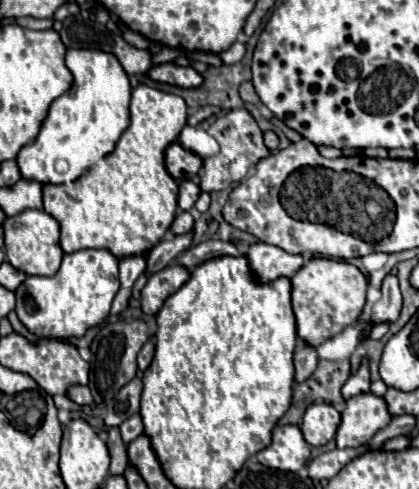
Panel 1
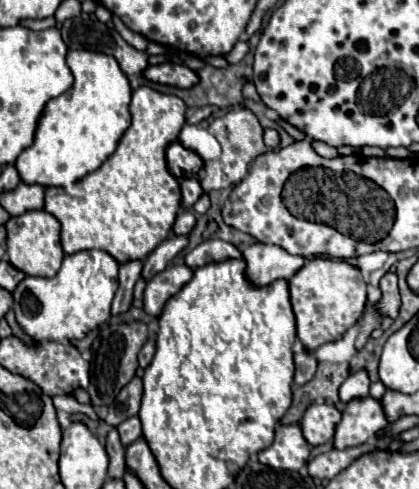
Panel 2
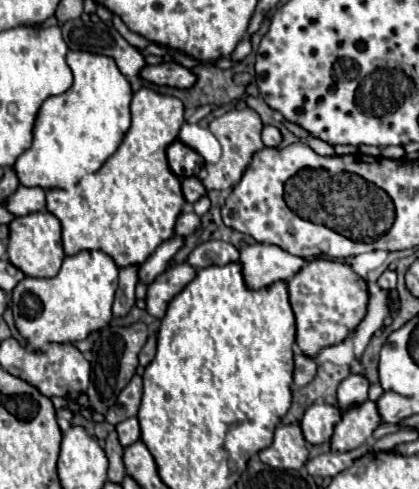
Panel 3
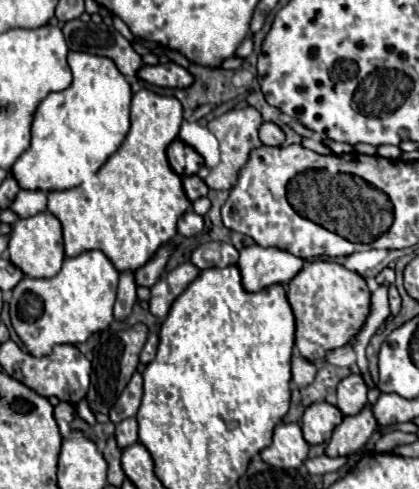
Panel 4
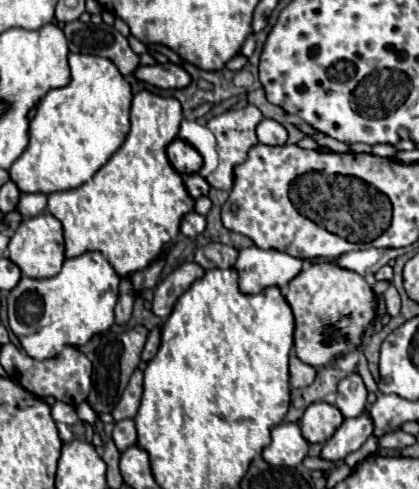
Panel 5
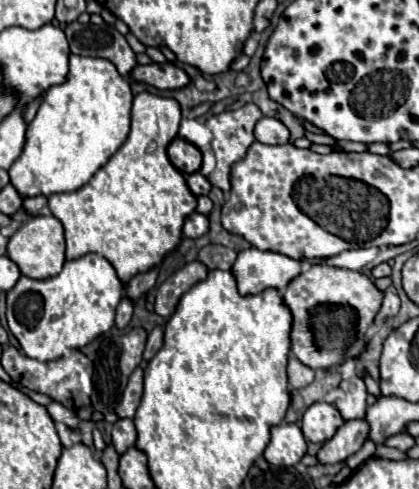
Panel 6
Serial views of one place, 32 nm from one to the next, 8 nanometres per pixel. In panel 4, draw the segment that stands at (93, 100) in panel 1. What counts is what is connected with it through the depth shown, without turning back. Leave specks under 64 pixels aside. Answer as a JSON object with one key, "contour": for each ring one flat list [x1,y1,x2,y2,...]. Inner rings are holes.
{"contour":[[70,52,68,64,74,76,72,84,64,92,50,94,46,100,42,100,32,122,32,144,12,166,12,172,16,172,16,180,20,188,28,188,28,190,38,188,44,192,74,188,86,176,94,174,118,150,124,136,128,134,132,90,126,78,116,68,116,64,106,56,94,56,86,52]]}

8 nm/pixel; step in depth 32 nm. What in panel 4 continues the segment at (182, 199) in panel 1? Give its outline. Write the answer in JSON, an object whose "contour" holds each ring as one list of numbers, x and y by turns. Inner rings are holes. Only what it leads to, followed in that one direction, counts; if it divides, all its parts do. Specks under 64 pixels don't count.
{"contour":[[188,176,188,178,184,178,184,180,182,180,182,186,184,186,184,192,186,192,186,196,188,196,190,202,194,202,194,200,198,200,198,198,202,198,202,196,208,194,206,184,204,184,198,176]]}

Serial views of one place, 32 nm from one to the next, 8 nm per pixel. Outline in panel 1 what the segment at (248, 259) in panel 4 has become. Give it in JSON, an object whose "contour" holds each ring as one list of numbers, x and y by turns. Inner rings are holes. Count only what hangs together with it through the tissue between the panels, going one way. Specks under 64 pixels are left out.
{"contour":[[262,242,252,244,246,256,248,260,252,260,252,272,256,272,256,280,264,280,264,282,276,280,280,276,292,278,304,262,300,254,288,254,278,246,262,244]]}

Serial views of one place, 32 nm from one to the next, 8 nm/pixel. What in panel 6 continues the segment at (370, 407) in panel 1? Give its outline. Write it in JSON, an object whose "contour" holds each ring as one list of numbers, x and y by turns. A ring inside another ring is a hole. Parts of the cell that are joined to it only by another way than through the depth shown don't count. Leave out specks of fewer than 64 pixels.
{"contour":[[358,418,358,420,346,420,336,434,324,442,324,446,318,452,318,460,322,464,338,464,344,462,350,454,358,452,360,446,366,442,370,432,370,426,366,422,366,418]]}

